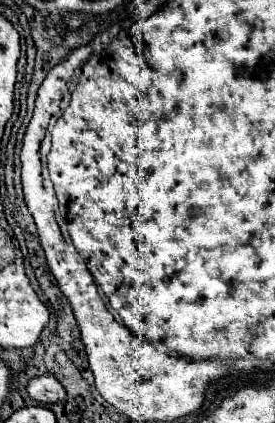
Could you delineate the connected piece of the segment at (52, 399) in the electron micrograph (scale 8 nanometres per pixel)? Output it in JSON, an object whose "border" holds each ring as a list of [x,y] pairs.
{"border":[[[52,375],[34,377],[28,385],[28,395],[42,405],[54,405],[66,401],[66,389]]]}

